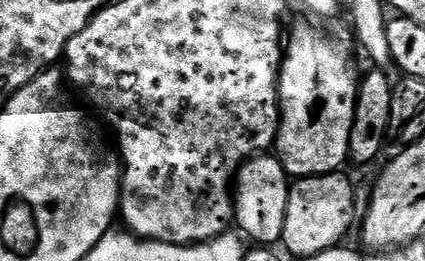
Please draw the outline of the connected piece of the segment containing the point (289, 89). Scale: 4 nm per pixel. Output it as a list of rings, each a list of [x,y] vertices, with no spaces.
[[[300,26],[287,39],[284,60],[280,68],[280,84],[278,98],[282,103],[280,115],[280,134],[276,137],[275,149],[284,171],[293,179],[309,178],[319,174],[335,174],[341,169],[343,162],[349,161],[348,145],[350,132],[354,124],[356,111],[356,91],[362,81],[356,75],[348,54],[332,38],[327,38],[320,30],[312,26]]]

